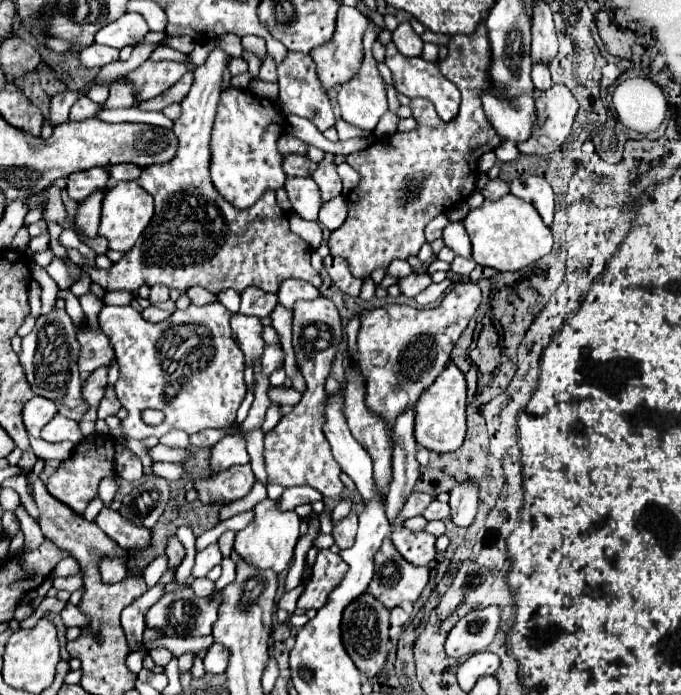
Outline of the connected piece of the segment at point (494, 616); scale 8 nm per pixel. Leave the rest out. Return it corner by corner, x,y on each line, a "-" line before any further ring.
486,607
460,619
446,639
448,657
460,659
484,651
492,643
498,623
500,611
496,607

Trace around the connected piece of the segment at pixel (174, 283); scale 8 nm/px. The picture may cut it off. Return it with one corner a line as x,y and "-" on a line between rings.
216,47
212,49
208,61
194,71
194,85
188,93
188,97
180,103
182,115
174,121
174,135
178,137
178,151
172,161
166,165
150,165
144,167
138,183
154,197
154,217
150,219
148,227
144,229
140,241
136,247
132,247
118,263
114,263
110,269
88,269
92,281
102,285
106,291
138,291
142,285
156,285
164,283
170,289
186,291
194,285
200,285
212,293
220,293
224,289
234,289
242,293
246,287
254,285
268,293
276,293
280,283
284,279
302,279
312,283
314,287
322,285
322,279
318,271
310,265
310,251
308,243
294,235
288,225
288,215
278,207
276,193
268,191
252,209
236,209
234,205
228,205
220,193
216,193
212,179
210,179
210,129
216,115
218,97
222,91
222,73
226,69
226,53

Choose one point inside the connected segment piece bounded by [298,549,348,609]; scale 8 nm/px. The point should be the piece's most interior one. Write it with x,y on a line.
329,569

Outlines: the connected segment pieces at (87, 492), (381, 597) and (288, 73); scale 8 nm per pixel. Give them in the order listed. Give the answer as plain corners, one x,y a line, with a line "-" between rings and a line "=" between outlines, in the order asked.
92,433
90,437
84,437
70,459
62,461
60,467
56,469
56,473
46,481
46,489
48,493
52,493
52,497
56,497
58,501
62,501
64,505
68,505
74,513
82,515
86,505
98,497
98,485
104,477
114,477
120,479
116,473
116,441
112,435
100,435
100,433
=
386,537
374,557
374,577
368,585
368,593
388,609
404,601
414,603
428,585
428,577
428,567
414,567
404,561
396,547
392,547
390,537
=
288,53
284,61
278,65
278,85
280,85
280,95
278,99
282,101
282,107
288,115
298,115
316,125
316,129
322,133
330,127
334,127
336,117
328,99
328,93
320,85
320,79
316,77
316,65
310,55
304,53

